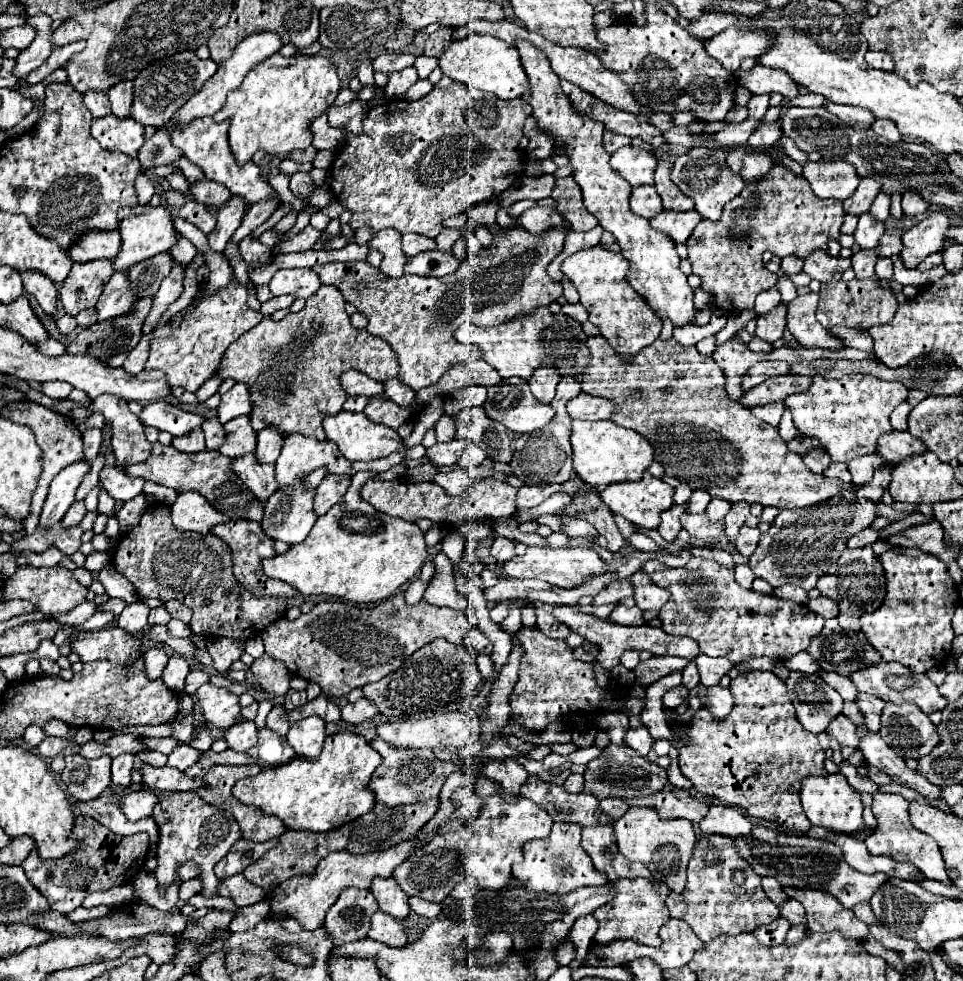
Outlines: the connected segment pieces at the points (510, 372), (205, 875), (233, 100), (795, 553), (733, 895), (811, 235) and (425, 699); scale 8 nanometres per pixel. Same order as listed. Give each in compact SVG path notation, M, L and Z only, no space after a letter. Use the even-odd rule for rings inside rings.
M538 307L538 311L522 315L522 319L510 319L510 323L500 323L496 327L474 327L472 323L464 323L454 337L464 345L476 345L482 351L482 359L490 363L502 379L518 376L528 381L532 371L542 363L554 365L562 375L582 379L588 365L586 335L582 333L580 323L564 313L552 313L548 307Z
M168 793L160 799L160 803L154 807L154 821L160 831L160 843L156 847L156 859L158 859L158 869L154 875L158 877L160 887L166 887L174 881L180 883L176 877L174 869L182 865L184 861L194 861L202 867L202 873L198 875L204 883L202 893L204 895L216 895L218 887L218 877L214 875L214 865L230 851L234 841L238 841L240 827L236 819L232 817L230 811L224 811L220 807L204 803L196 793Z
M280 53L268 57L264 63L260 63L258 67L254 67L254 71L250 71L244 79L244 83L234 89L228 95L226 105L214 115L214 119L230 119L230 147L232 153L236 157L238 163L248 163L252 159L252 155L258 149L264 149L268 155L288 155L290 151L296 149L306 149L312 143L312 119L320 117L322 113L326 113L326 109L334 103L336 95L340 91L340 79L338 73L334 69L334 65L320 57L320 55L312 55L312 57L282 57Z
M884 461L882 471L874 473L874 477L872 477L870 483L866 483L866 485L862 485L858 489L842 489L842 499L834 497L834 499L830 499L830 503L820 503L818 507L804 507L802 511L780 511L780 515L774 519L770 531L766 531L762 535L762 539L760 539L754 555L748 559L750 561L748 565L754 571L754 575L760 577L760 579L764 579L764 581L768 581L772 587L782 587L786 583L796 583L796 585L800 585L800 587L804 587L808 591L814 589L816 581L822 575L828 573L828 567L832 563L838 561L840 553L846 549L846 541L854 533L862 531L864 527L870 527L872 521L876 519L876 515L874 515L874 503L878 499L882 499L884 491L890 485L890 479L892 479L890 467L892 465L894 463L886 463Z
M708 835L700 839L694 847L694 855L688 865L688 883L684 893L668 895L666 905L670 917L686 921L692 931L704 941L712 941L724 935L738 935L744 931L754 931L760 925L768 925L780 917L778 907L766 899L760 877L754 875L752 867L738 857L734 841L722 835Z
M774 165L756 187L744 187L738 197L726 203L718 221L702 219L696 225L696 237L686 241L688 259L718 309L726 313L746 311L754 309L754 299L760 291L776 285L776 275L762 265L764 251L772 251L778 257L796 255L800 259L814 251L828 253L828 241L840 237L842 221L842 201L816 197L806 179L794 175L784 165ZM710 227L714 227L714 239Z
M436 639L418 649L398 671L370 683L364 689L364 697L380 707L386 717L414 715L414 713L440 713L454 711L464 699L480 689L482 675L478 675L474 651L464 645L452 645L446 639Z

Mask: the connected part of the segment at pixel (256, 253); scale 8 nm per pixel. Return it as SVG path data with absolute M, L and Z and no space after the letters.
M246 235L240 241L240 253L246 263L266 263L272 257L272 251L252 235Z

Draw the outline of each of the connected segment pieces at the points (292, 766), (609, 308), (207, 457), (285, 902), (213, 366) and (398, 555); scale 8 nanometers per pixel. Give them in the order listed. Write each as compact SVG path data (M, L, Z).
M336 733L336 735L328 735L324 741L324 749L320 753L320 757L316 759L306 759L306 757L296 757L284 765L278 767L266 767L262 769L258 775L248 777L238 781L232 787L232 795L246 805L254 805L260 811L278 817L288 829L294 831L312 831L312 833L324 833L336 827L342 827L344 823L350 823L358 817L362 817L364 813L368 813L376 799L374 793L368 789L368 781L370 775L374 773L374 769L380 765L380 755L378 751L372 749L372 745L362 737L362 735L354 735L354 733Z
M600 245L578 251L562 263L562 273L578 289L580 303L590 315L588 321L600 329L602 337L610 343L620 359L630 361L632 355L636 355L642 347L648 347L658 339L662 321L650 309L650 305L630 287L630 283L626 283L624 277L628 273L628 261L620 253L612 253Z
M154 443L152 455L148 461L138 463L138 465L128 465L124 471L142 477L146 481L154 481L158 485L166 485L176 489L178 493L182 491L198 491L202 493L216 511L230 519L252 519L260 521L264 517L264 503L250 503L250 491L238 491L238 477L230 469L232 459L228 457L218 457L218 451L200 451L200 453L180 453L172 445L164 447L160 443Z
M418 833L412 835L408 841L402 841L402 843L394 845L386 851L372 851L372 853L366 853L366 855L354 855L350 851L328 853L318 863L318 869L316 869L314 875L298 875L298 877L292 877L292 879L284 881L282 885L278 885L272 891L270 911L274 911L274 913L286 911L290 917L294 917L308 931L322 927L328 909L336 903L338 895L344 889L348 889L348 887L370 889L374 877L392 877L394 867L404 863L406 857L410 855L410 851L416 847L416 837L418 837Z
M234 275L230 283L220 291L204 297L198 295L194 299L196 307L184 313L184 319L178 329L172 329L170 323L164 323L154 329L146 369L162 369L172 387L182 387L186 391L196 393L216 373L226 347L260 323L262 315L248 307L248 297L248 285L240 283Z
M376 471L356 473L344 499L326 515L318 517L306 541L262 561L264 573L272 579L286 581L304 595L332 595L354 603L384 601L406 585L426 563L428 547L416 523L380 513L362 501L360 487L376 475Z

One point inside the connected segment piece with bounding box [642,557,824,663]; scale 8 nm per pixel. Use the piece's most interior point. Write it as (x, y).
(706, 604)

